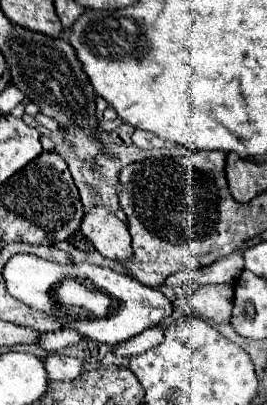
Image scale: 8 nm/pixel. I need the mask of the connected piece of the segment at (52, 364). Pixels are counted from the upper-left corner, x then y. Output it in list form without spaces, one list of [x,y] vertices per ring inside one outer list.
[[[48,355],[42,359],[46,367],[48,381],[72,381],[82,373],[82,361],[76,357],[64,355]]]

